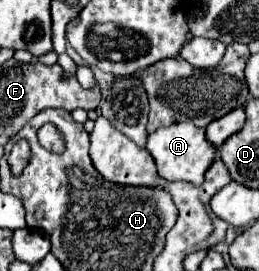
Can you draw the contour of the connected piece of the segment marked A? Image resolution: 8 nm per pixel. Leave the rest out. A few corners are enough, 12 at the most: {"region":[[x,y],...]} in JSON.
{"region":[[193,122],[147,136],[165,180],[203,182],[215,158]]}

